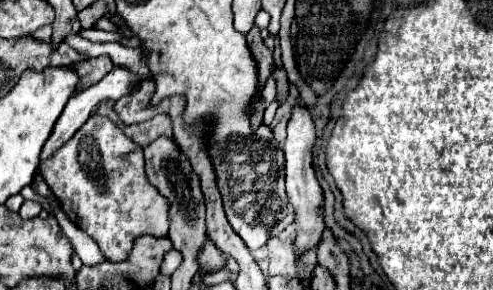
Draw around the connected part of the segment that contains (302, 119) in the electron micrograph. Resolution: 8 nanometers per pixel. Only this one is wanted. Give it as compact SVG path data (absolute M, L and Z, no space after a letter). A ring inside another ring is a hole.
M296 107L292 113L292 119L288 123L288 137L284 141L284 171L286 171L286 195L288 203L294 209L294 223L296 223L296 237L294 237L294 255L300 259L306 251L318 247L322 233L324 233L324 211L322 211L322 189L316 181L314 169L312 169L312 147L316 141L314 123L310 113L304 107Z

